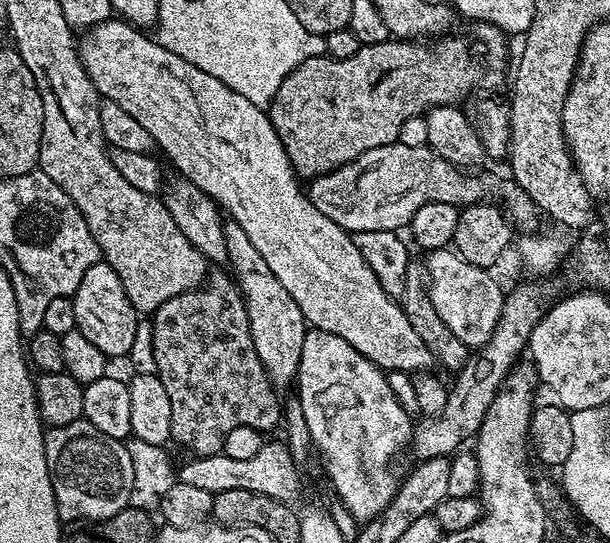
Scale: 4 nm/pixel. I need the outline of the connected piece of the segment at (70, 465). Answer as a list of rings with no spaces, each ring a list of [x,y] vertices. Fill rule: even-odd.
[[[84,419],[75,423],[67,423],[63,427],[49,429],[46,432],[47,471],[51,475],[51,487],[55,491],[57,514],[60,515],[62,522],[102,521],[119,511],[130,508],[132,463],[125,444],[125,441],[111,439],[111,435],[103,435],[103,431],[99,431],[90,421]]]

